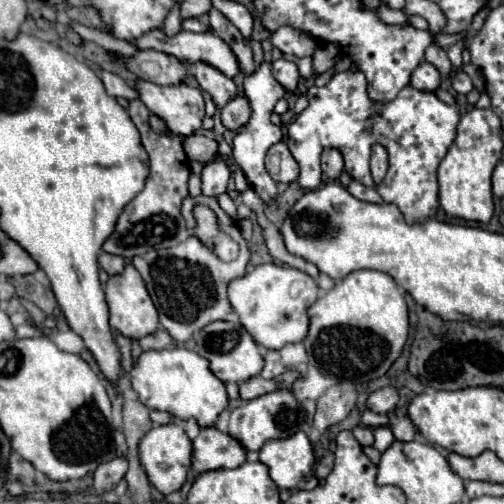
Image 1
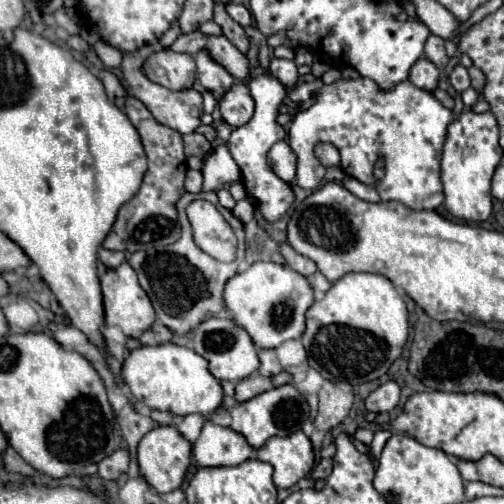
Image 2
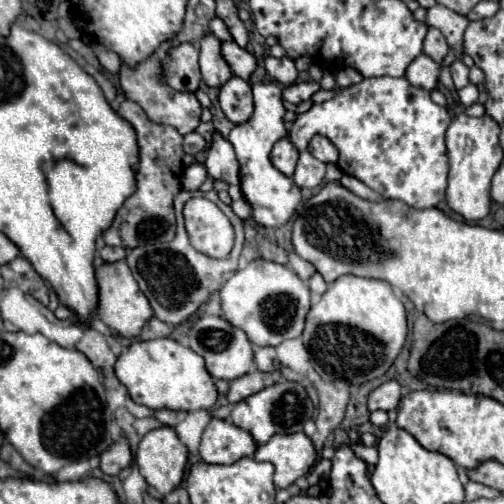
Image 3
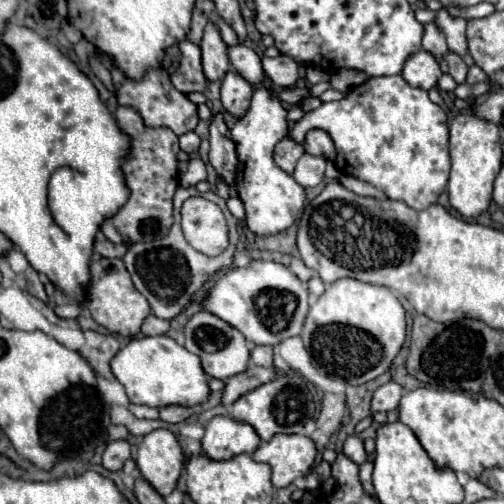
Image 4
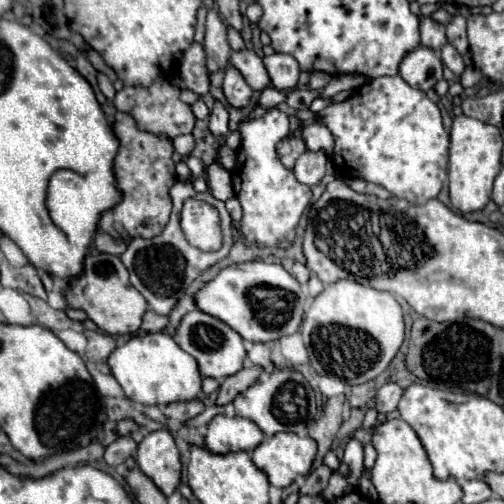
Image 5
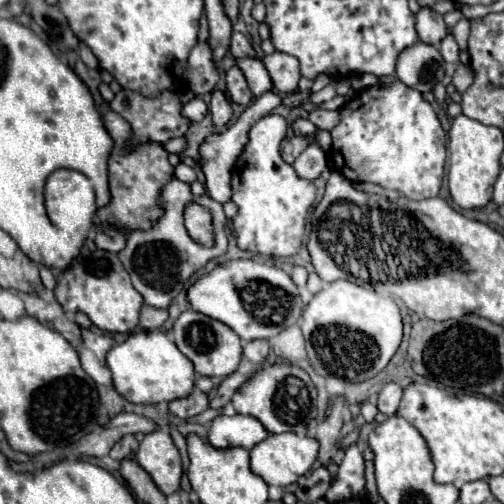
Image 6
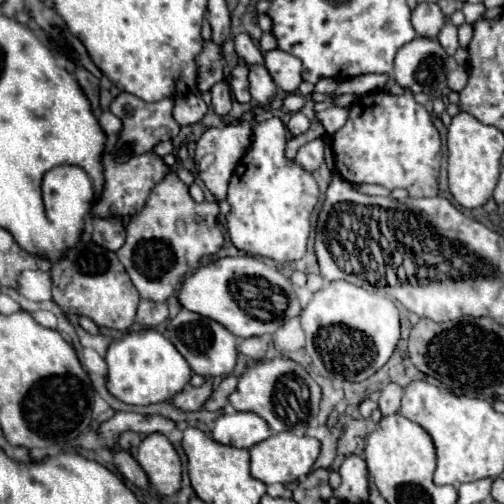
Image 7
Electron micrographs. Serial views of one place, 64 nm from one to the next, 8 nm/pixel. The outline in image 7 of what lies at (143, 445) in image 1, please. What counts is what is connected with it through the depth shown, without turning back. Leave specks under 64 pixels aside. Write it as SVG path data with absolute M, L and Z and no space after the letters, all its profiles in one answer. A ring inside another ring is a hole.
M150 434L136 450L136 460L148 474L150 486L162 496L174 496L180 490L182 462L164 434Z

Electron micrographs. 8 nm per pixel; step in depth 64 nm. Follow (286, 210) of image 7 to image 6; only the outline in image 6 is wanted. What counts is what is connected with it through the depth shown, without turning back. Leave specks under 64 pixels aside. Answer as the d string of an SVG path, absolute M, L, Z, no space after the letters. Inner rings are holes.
M268 114L260 118L250 128L250 140L234 164L236 170L232 172L232 202L238 206L238 214L232 218L232 230L236 236L236 244L240 250L258 252L258 254L272 256L272 258L290 258L302 250L306 216L316 200L314 182L300 178L294 166L286 164L280 156L280 144L286 138L286 130L288 130L288 124L278 114Z

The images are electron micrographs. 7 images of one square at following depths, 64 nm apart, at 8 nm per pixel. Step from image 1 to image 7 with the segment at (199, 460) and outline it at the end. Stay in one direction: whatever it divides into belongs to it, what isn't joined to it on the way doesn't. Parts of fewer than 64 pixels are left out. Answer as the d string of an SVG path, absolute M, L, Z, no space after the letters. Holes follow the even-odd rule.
M234 412L222 414L214 422L212 438L220 444L236 446L236 448L252 448L254 444L272 436L266 420L254 412Z

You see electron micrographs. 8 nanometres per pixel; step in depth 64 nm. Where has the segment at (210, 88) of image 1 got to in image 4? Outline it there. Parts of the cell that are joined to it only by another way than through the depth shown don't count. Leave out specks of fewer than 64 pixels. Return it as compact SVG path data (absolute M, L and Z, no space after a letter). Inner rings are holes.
M214 22L206 24L202 38L202 66L208 80L220 80L228 70L228 46L224 44L220 30Z

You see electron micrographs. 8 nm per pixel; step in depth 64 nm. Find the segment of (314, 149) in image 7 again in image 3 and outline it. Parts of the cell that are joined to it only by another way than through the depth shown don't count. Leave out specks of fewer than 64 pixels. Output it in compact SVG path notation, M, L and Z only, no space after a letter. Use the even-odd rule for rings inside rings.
M304 144L304 148L298 148L300 150L300 160L298 160L298 186L300 188L316 188L324 180L326 164L320 162L320 160L316 160L314 156L310 156L310 152L306 150L306 146L308 144Z

